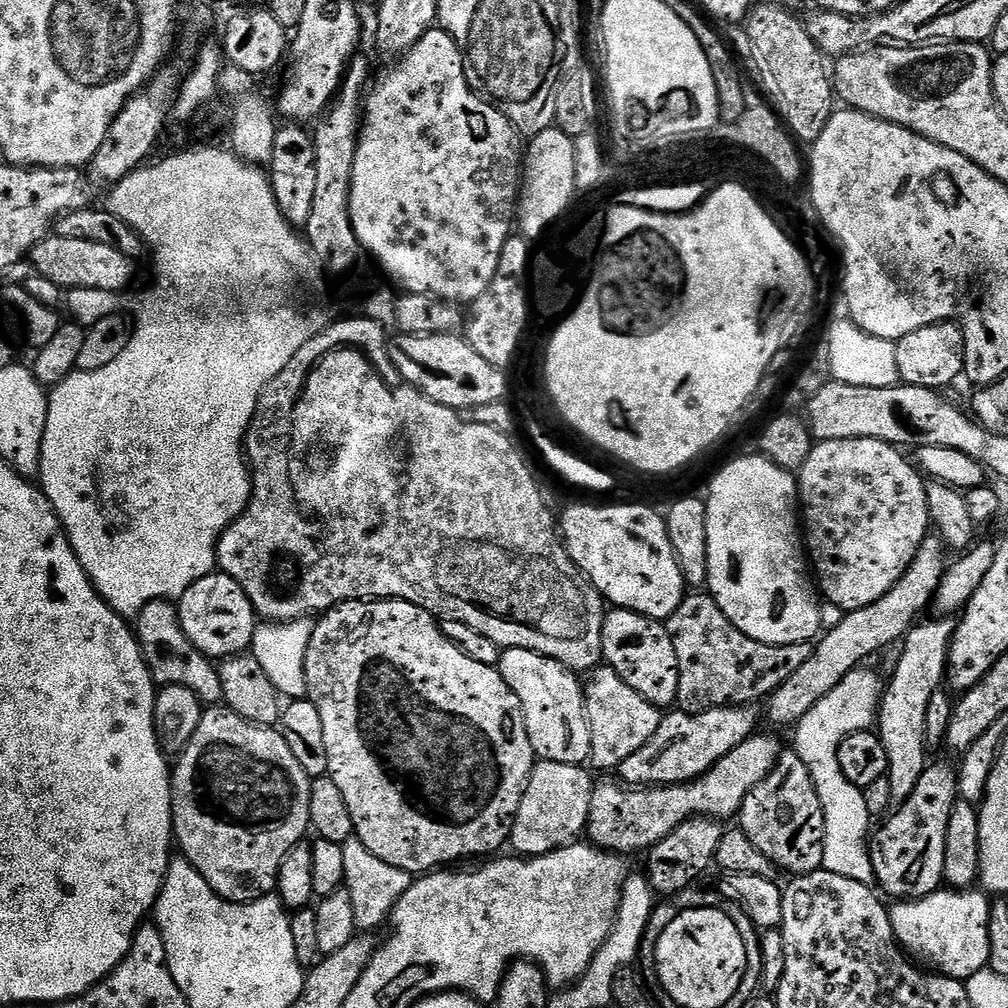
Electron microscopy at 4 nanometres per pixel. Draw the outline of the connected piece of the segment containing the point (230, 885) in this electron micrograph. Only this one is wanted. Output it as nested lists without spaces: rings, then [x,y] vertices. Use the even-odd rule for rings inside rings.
[[[212,706],[201,715],[198,730],[194,730],[194,738],[190,738],[190,742],[185,746],[184,751],[179,753],[177,760],[180,761],[177,764],[175,761],[170,772],[172,777],[172,831],[179,851],[180,848],[184,851],[181,852],[183,859],[189,860],[194,870],[198,870],[198,874],[202,874],[202,878],[206,878],[208,885],[224,900],[235,904],[249,904],[263,896],[273,895],[276,892],[276,879],[286,854],[290,854],[292,847],[305,839],[304,835],[307,832],[309,834],[311,825],[310,800],[313,777],[308,776],[306,770],[302,770],[298,758],[294,758],[294,750],[290,750],[283,731],[272,726],[252,724],[227,706]]]

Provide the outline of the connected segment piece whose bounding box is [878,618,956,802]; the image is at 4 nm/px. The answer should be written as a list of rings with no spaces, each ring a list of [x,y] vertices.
[[[948,618],[917,623],[908,632],[899,649],[900,661],[892,672],[892,681],[883,689],[878,709],[878,735],[882,746],[886,746],[888,759],[887,780],[890,782],[893,801],[907,800],[918,786],[924,769],[929,763],[929,746],[926,742],[926,710],[930,698],[941,691],[948,671],[948,651],[956,624]]]

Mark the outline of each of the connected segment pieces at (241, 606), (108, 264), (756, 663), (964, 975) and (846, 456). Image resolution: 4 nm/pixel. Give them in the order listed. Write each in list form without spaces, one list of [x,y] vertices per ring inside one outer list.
[[[211,572],[206,578],[194,582],[186,594],[179,597],[180,621],[186,638],[204,656],[219,662],[229,656],[247,653],[252,646],[255,630],[258,625],[256,611],[252,609],[250,598],[224,572]]]
[[[49,234],[30,253],[30,261],[52,284],[61,290],[73,288],[98,289],[125,293],[136,276],[137,263],[122,252],[90,240],[70,239]]]
[[[688,594],[683,602],[674,610],[674,614],[668,617],[668,633],[674,642],[674,654],[678,654],[678,694],[676,704],[679,711],[689,712],[691,716],[699,712],[724,710],[729,706],[752,706],[760,700],[767,701],[772,693],[776,692],[780,685],[810,658],[813,650],[811,643],[806,644],[763,644],[738,630],[722,614],[716,599],[711,594]]]
[[[937,890],[920,900],[893,903],[888,917],[896,935],[896,941],[913,961],[935,970],[939,975],[967,982],[971,976],[988,967],[988,959],[990,958],[988,923],[990,922],[992,909],[990,900],[976,891]]]
[[[854,438],[853,440],[821,440],[813,443],[810,458],[798,473],[798,508],[802,513],[802,539],[806,545],[806,556],[814,573],[818,592],[827,603],[840,608],[841,613],[857,612],[859,608],[870,606],[882,598],[890,589],[904,577],[904,571],[918,554],[922,542],[930,535],[928,519],[928,484],[925,477],[918,471],[917,465],[911,459],[903,456],[899,447],[887,444],[874,438]]]

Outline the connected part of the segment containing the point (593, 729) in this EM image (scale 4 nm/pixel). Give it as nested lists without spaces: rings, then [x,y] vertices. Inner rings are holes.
[[[597,666],[587,673],[583,690],[584,712],[590,726],[591,767],[619,769],[630,754],[638,754],[638,750],[642,750],[642,746],[654,738],[662,719],[661,709],[646,702],[638,690],[630,690],[630,686],[618,678],[615,670],[607,666]]]

